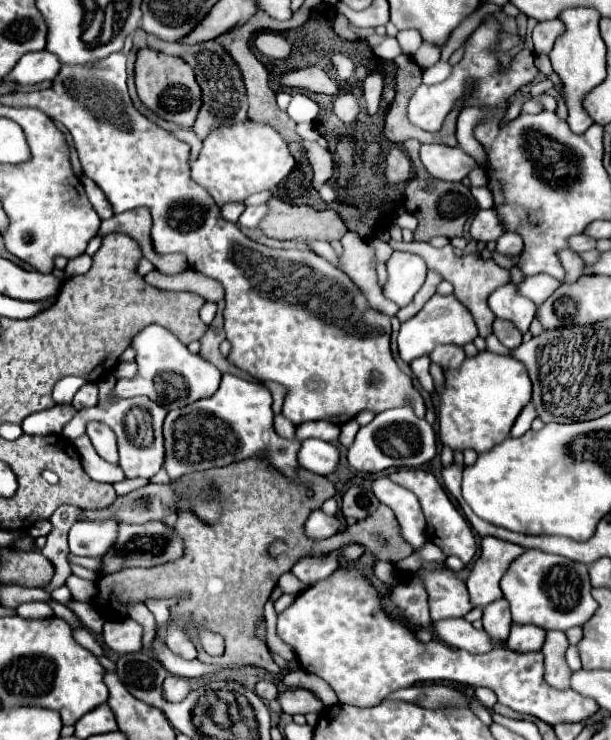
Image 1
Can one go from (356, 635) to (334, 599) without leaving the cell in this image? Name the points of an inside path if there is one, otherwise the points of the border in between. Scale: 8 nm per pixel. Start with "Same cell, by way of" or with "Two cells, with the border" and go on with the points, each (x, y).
Same cell, by way of (338, 629)

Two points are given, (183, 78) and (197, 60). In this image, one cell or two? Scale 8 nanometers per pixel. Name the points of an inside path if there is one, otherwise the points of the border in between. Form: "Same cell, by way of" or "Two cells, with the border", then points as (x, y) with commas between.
Two cells, with the border (146, 46), (156, 52), (181, 58), (192, 68), (196, 82), (201, 90), (201, 106), (200, 111), (197, 111), (197, 116), (191, 129)

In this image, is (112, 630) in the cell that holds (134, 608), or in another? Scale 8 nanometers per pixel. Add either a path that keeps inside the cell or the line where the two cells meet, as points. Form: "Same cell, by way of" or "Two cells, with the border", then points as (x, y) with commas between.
Two cells, with the border (127, 616), (131, 617), (134, 621), (137, 621), (144, 629), (144, 634), (142, 636), (143, 649)

